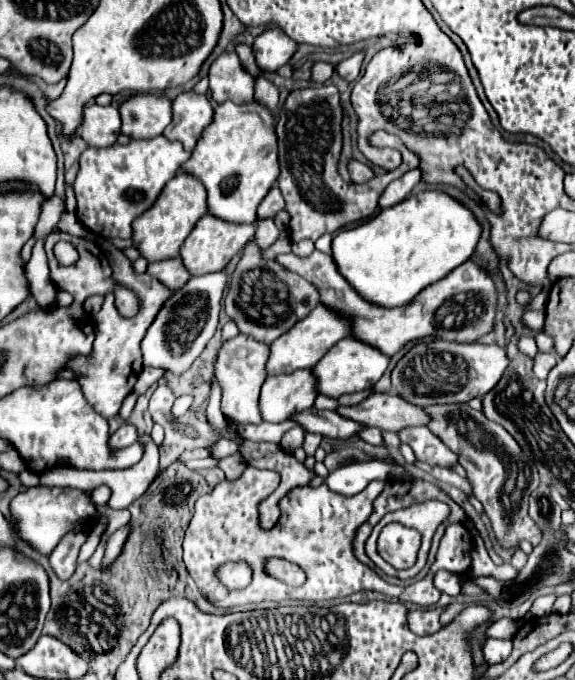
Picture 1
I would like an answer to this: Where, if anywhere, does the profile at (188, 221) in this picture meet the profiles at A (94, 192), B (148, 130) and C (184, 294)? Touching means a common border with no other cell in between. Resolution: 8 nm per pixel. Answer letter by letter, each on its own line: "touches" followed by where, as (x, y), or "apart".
A: touches (152, 205)
B: apart
C: apart

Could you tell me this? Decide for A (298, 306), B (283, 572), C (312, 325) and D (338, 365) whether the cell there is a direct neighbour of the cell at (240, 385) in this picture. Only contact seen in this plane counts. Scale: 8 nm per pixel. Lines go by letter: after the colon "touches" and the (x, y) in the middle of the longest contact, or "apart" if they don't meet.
A: touches (254, 339)
B: apart
C: touches (267, 360)
D: apart

